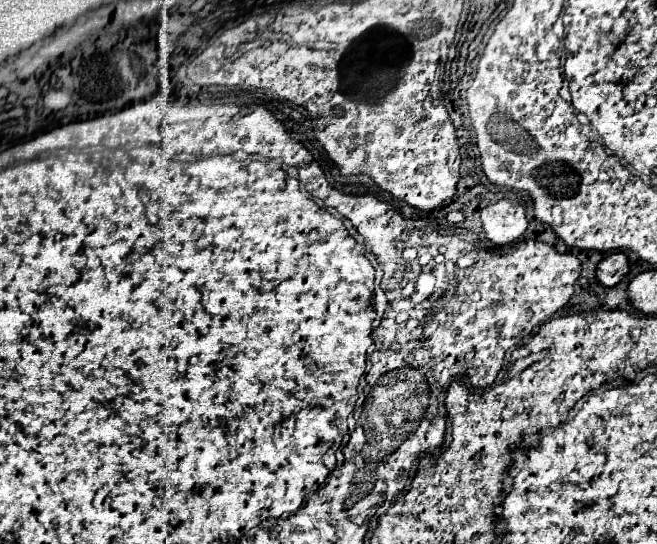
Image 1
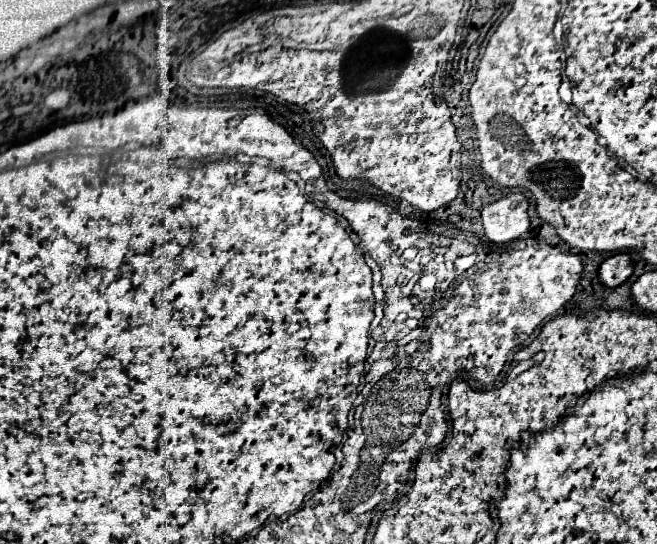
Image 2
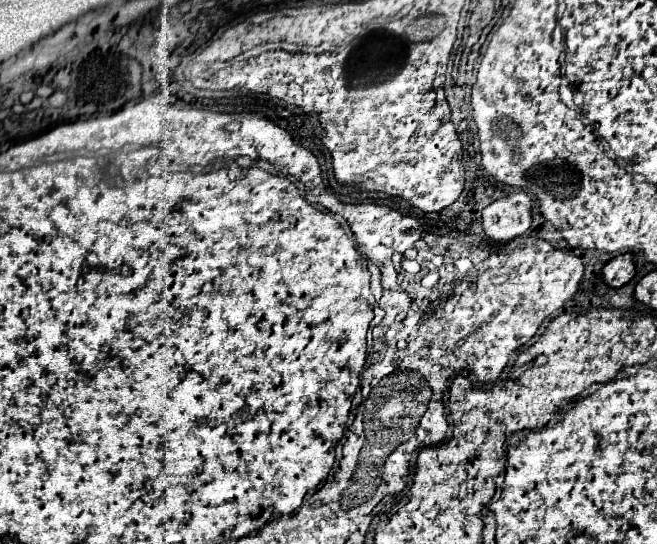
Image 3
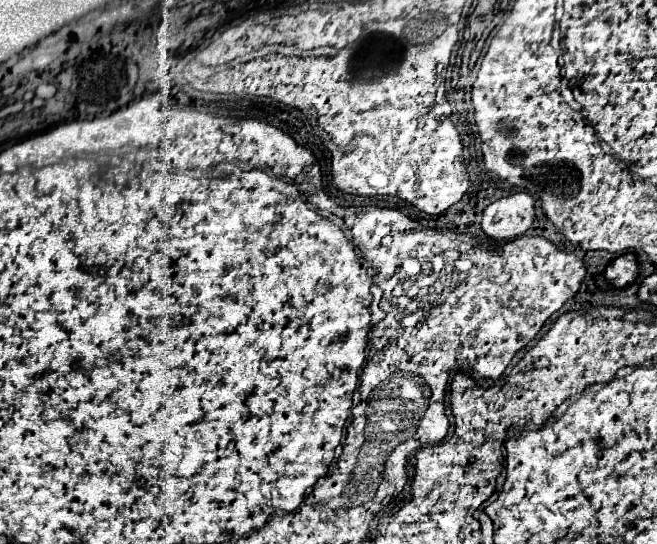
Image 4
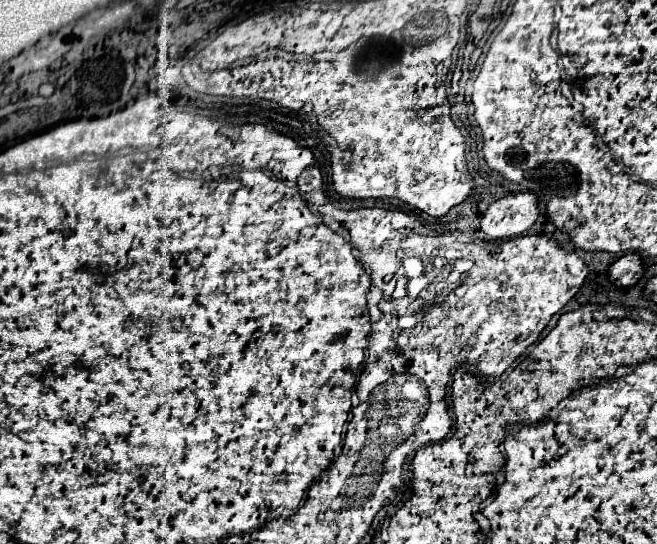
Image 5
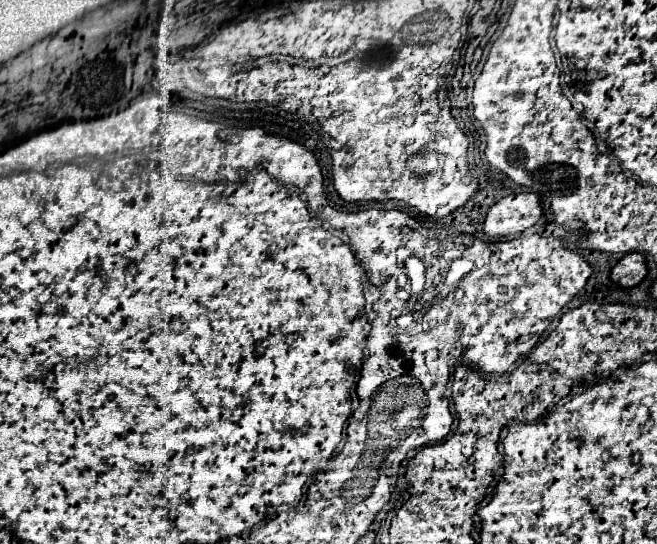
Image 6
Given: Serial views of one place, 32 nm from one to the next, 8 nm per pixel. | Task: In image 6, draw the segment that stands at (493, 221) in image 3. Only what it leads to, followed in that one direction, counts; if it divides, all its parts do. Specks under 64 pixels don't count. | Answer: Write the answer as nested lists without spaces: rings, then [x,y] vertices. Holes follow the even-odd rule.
[[[520,192],[502,198],[488,210],[484,220],[484,232],[488,236],[514,238],[534,226],[542,216],[540,196],[534,192]]]

